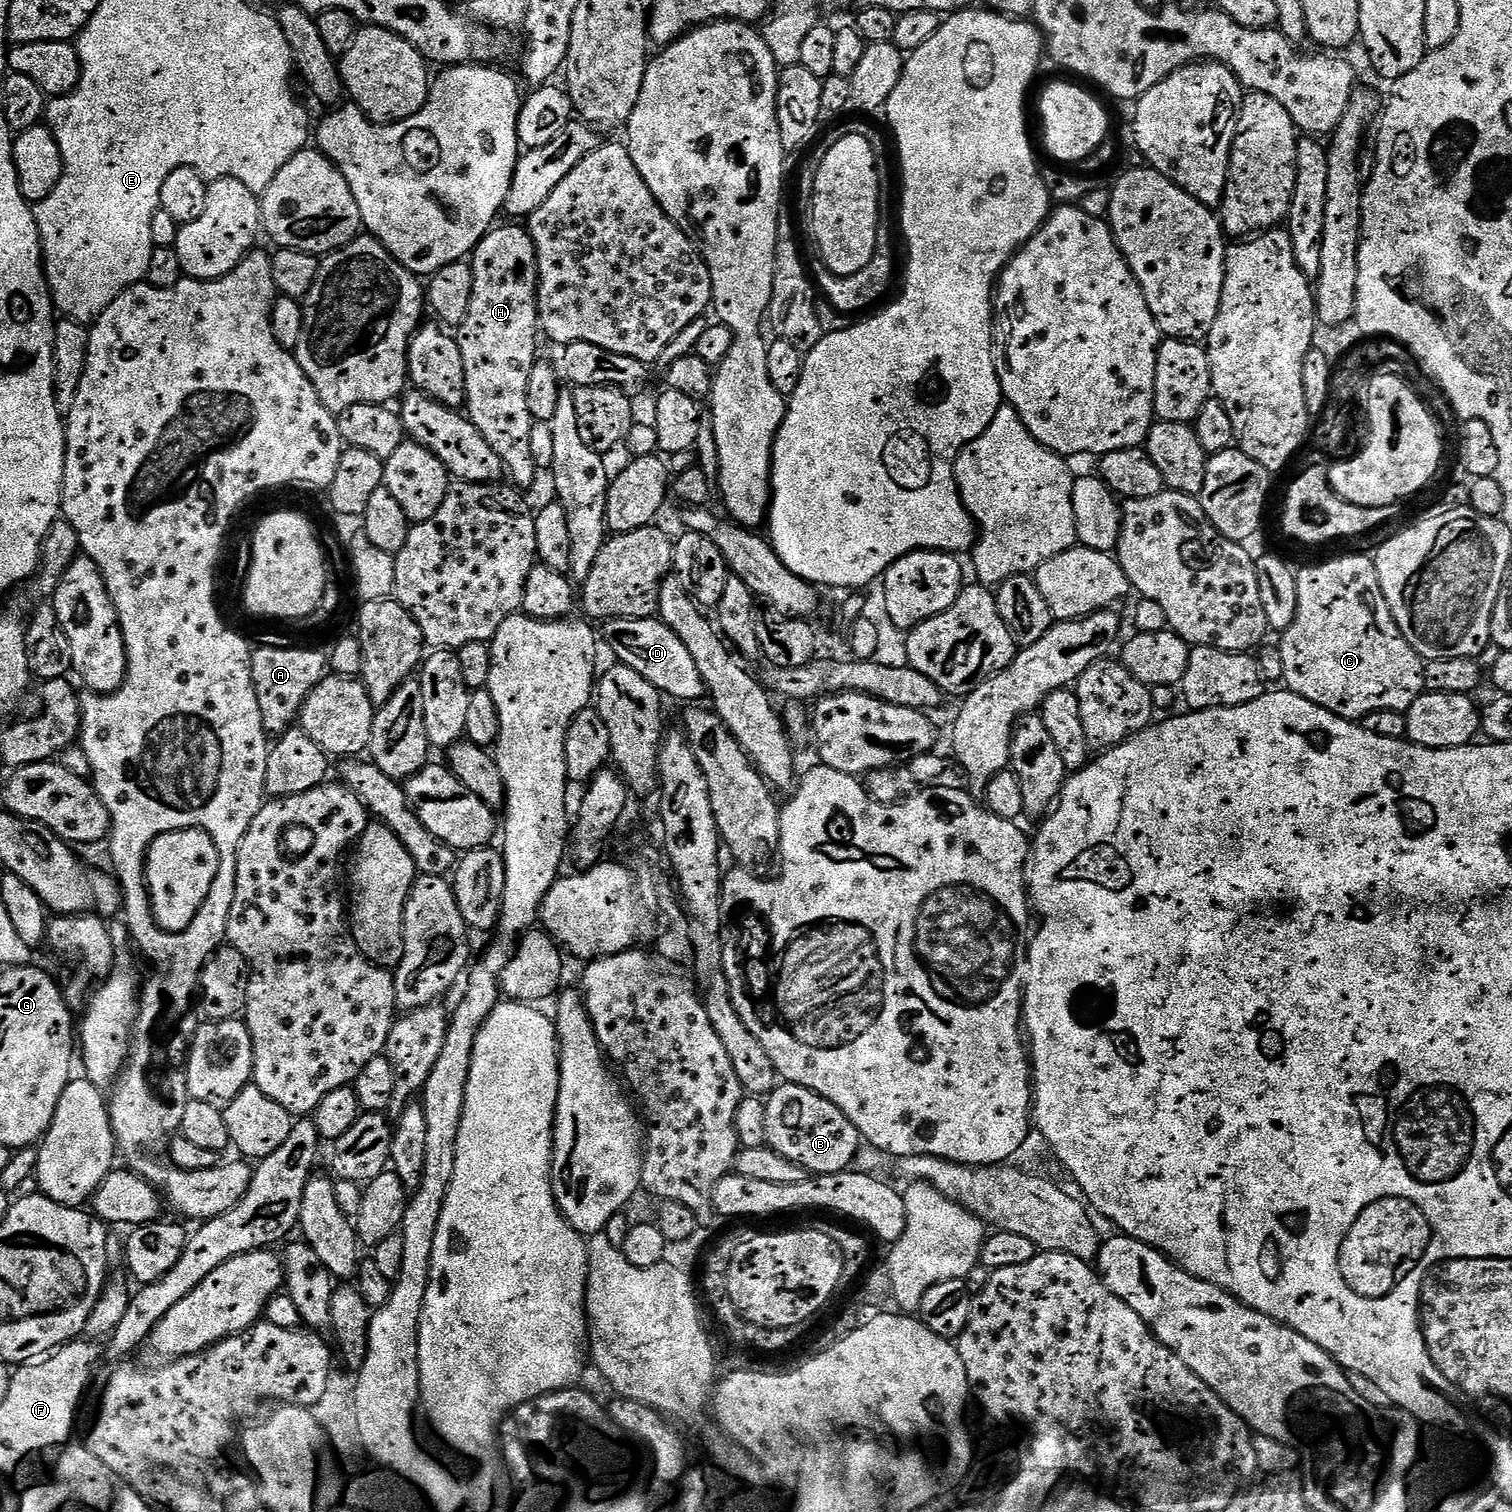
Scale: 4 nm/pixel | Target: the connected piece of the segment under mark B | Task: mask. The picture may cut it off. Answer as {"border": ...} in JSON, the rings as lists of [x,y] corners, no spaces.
{"border":[[[781,1083],[766,1100],[767,1147],[798,1162],[809,1174],[829,1176],[853,1167],[862,1147],[860,1131],[825,1096],[797,1084]]]}

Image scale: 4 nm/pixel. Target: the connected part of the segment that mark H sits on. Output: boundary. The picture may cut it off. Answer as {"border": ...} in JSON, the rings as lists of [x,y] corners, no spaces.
{"border":[[[508,222],[505,228],[501,226],[493,227],[491,232],[481,238],[476,244],[475,250],[470,253],[470,263],[472,273],[474,274],[474,294],[470,300],[470,310],[466,314],[466,322],[462,322],[462,326],[455,333],[458,346],[462,350],[462,366],[466,366],[466,415],[472,421],[474,426],[478,426],[478,434],[482,434],[482,438],[486,438],[486,442],[490,442],[490,450],[494,450],[494,454],[498,454],[498,458],[502,458],[506,469],[506,476],[517,489],[525,490],[536,480],[538,469],[534,462],[534,454],[530,454],[530,430],[534,423],[530,414],[530,406],[526,403],[526,385],[530,383],[530,370],[534,370],[538,353],[536,353],[536,336],[541,335],[540,315],[538,314],[538,306],[536,305],[536,286],[540,283],[540,272],[538,270],[538,262],[536,261],[536,247],[530,238],[527,227],[518,225],[516,222]]]}

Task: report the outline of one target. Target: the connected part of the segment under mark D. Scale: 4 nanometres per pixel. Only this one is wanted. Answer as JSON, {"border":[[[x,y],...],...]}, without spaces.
{"border":[[[660,619],[610,620],[603,625],[603,628],[603,643],[605,640],[612,647],[613,654],[617,656],[615,659],[630,670],[638,670],[638,674],[642,674],[642,678],[646,678],[646,682],[650,682],[665,697],[673,696],[676,700],[696,700],[692,702],[705,699],[704,679],[698,674],[698,666],[694,666],[694,658],[690,655],[690,650],[686,650],[682,638],[678,638],[678,634],[674,634],[674,630],[670,630],[670,626],[666,626]]]}

